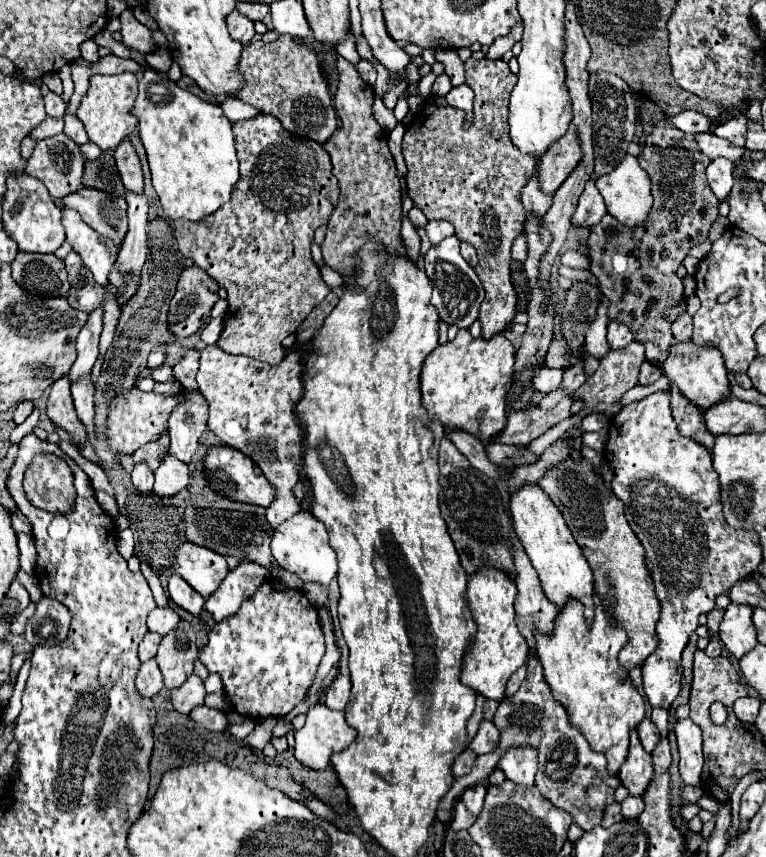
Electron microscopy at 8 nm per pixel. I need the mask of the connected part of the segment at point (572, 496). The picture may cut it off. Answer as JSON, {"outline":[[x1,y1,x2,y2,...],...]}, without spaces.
{"outline":[[562,460,558,466,550,468,538,484,542,484,544,492,548,492,554,504,558,504,568,528,572,530,572,536,588,558,594,570,594,590,598,590,600,598,602,586,616,586,614,614,630,636,628,646,624,646,618,654,620,666,626,670,642,666,658,646,656,624,660,620,660,602,646,568,644,548,624,516,622,500,618,500,612,490,606,488,602,476,586,460]]}

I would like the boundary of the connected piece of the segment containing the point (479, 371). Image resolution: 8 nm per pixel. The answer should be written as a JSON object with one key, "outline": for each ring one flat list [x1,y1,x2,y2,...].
{"outline":[[466,328,446,344,440,344,422,366,422,404,436,416,446,430,462,428,484,444,494,432,506,424,506,388,514,376,516,350,504,334,494,334,490,340,472,338]]}

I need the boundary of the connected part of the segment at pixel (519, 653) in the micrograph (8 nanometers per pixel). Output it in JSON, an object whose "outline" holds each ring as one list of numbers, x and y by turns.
{"outline":[[478,568,468,580,468,600,478,630,462,660,460,676,462,676,462,684,470,686,472,690,492,700,504,698,504,688,508,678,514,674,514,670,524,666,528,660,528,642,516,626,514,598,516,598,516,584,502,570]]}

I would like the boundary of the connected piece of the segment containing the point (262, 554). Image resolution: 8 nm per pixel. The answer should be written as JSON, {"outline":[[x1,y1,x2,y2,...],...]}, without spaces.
{"outline":[[186,508,186,538,194,544,200,544,208,550,214,550,222,556,236,556,248,558,262,564,268,570,278,568,270,552,270,540,274,536,272,526,268,524,264,514,246,514,246,512,232,512,232,510,204,510,204,508]]}

